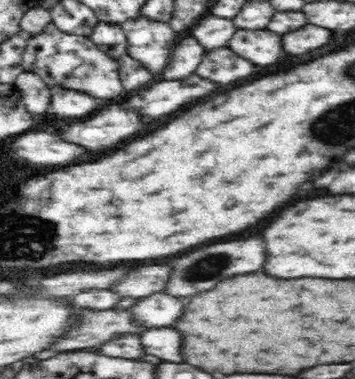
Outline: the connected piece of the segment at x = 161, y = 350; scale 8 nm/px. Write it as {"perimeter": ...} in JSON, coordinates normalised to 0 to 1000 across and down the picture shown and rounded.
{"perimeter":[[[420,868],[397,873],[394,908],[406,937],[442,942],[454,953],[510,953],[504,937],[504,879],[487,868]]]}

